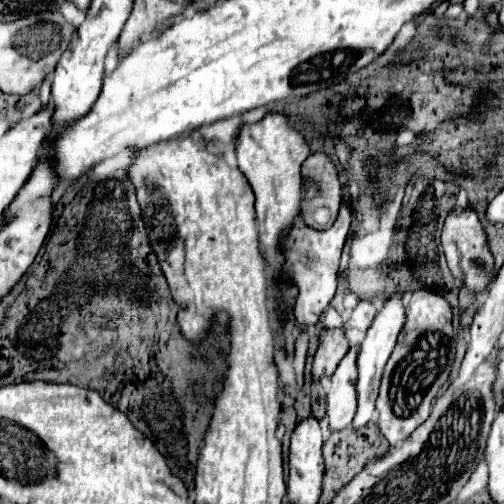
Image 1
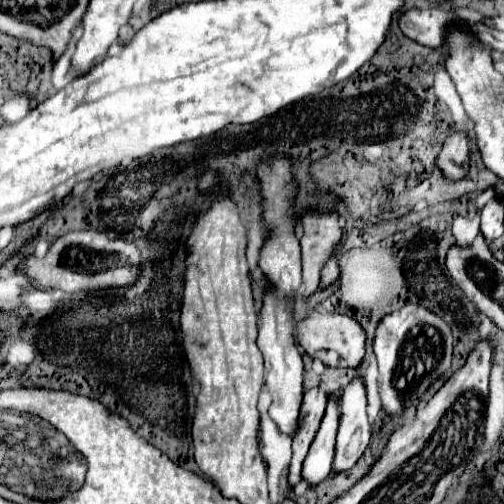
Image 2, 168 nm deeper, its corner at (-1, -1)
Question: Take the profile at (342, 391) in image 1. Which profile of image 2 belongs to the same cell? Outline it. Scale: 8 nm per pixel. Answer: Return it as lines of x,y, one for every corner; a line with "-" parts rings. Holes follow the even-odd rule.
331,395
327,401
327,411
321,421
321,427
311,443
305,463
303,463
303,479
307,479
311,485
323,481
333,469
339,421
341,421
339,401

